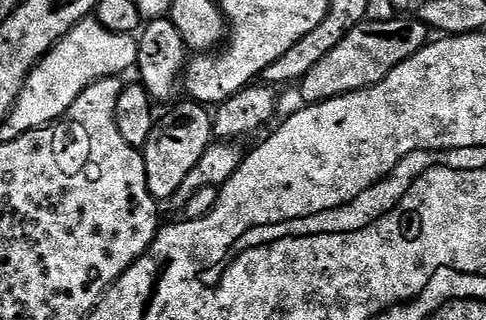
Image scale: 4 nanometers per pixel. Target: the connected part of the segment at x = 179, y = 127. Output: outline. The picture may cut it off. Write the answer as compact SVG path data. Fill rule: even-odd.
M176 102L170 108L172 111L156 122L153 133L149 133L149 141L141 149L147 170L149 193L156 201L171 200L173 193L181 189L181 181L185 181L185 177L193 173L193 165L197 165L201 153L205 153L205 149L213 142L212 112L204 104L186 102Z

